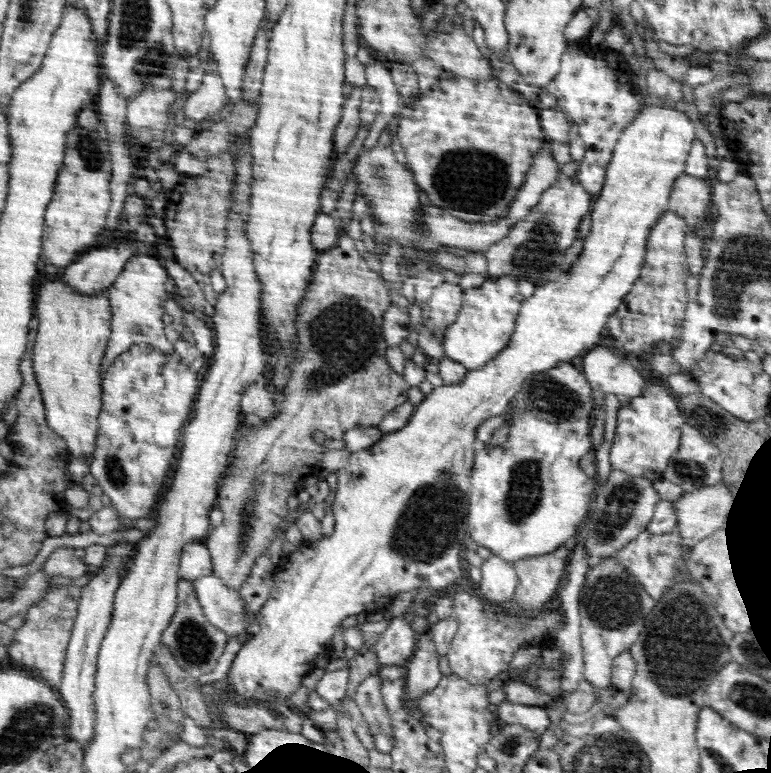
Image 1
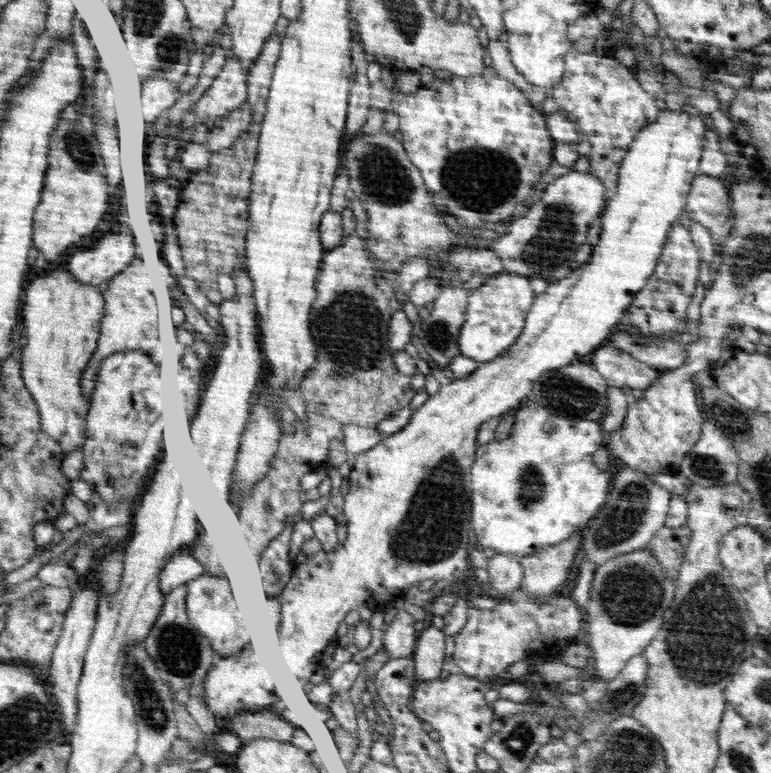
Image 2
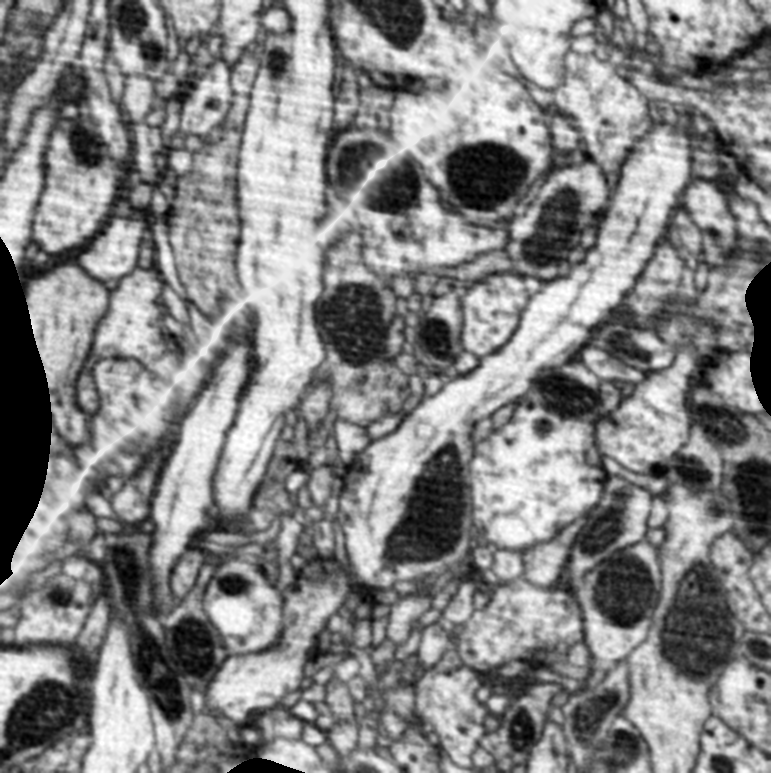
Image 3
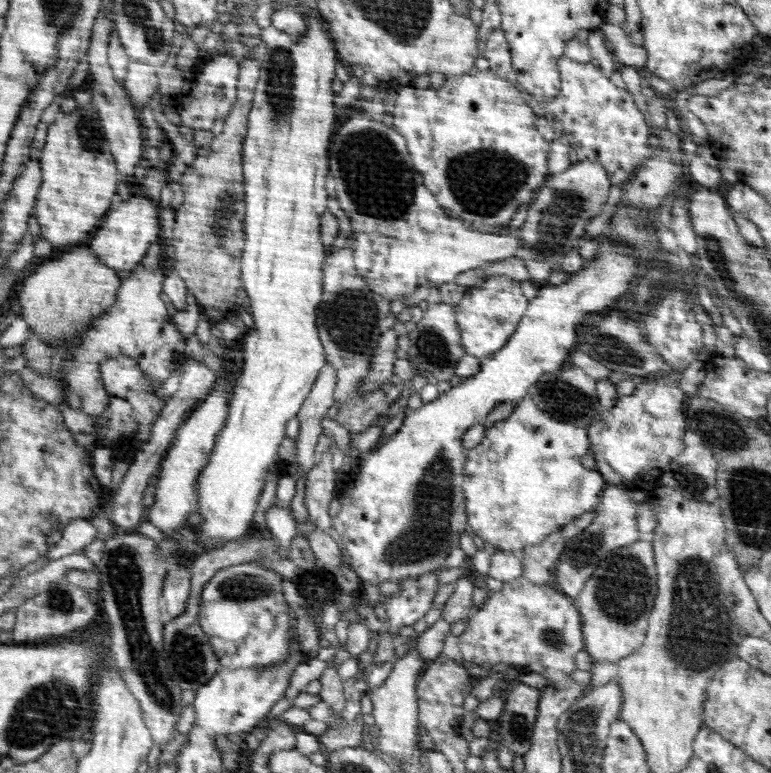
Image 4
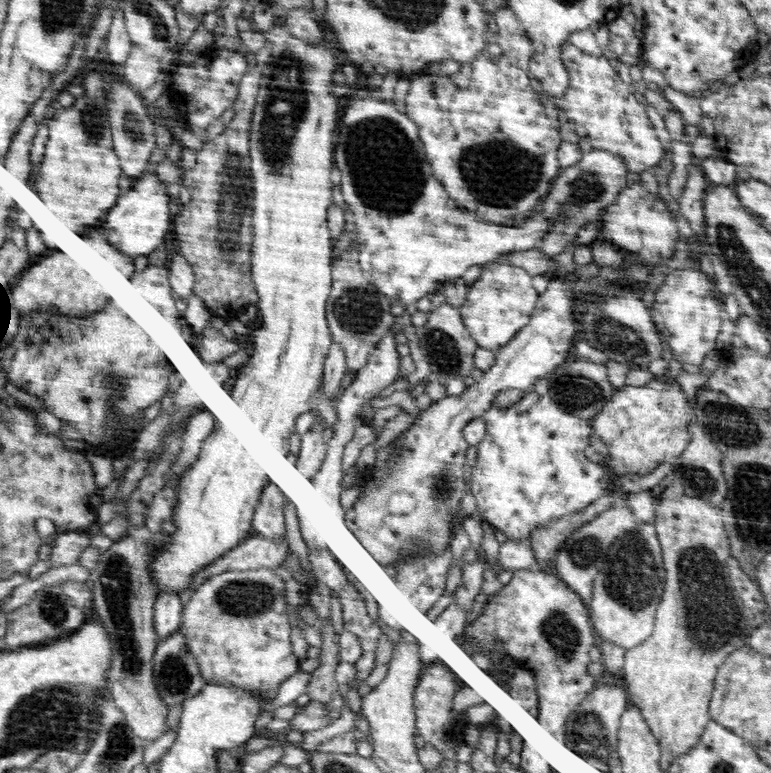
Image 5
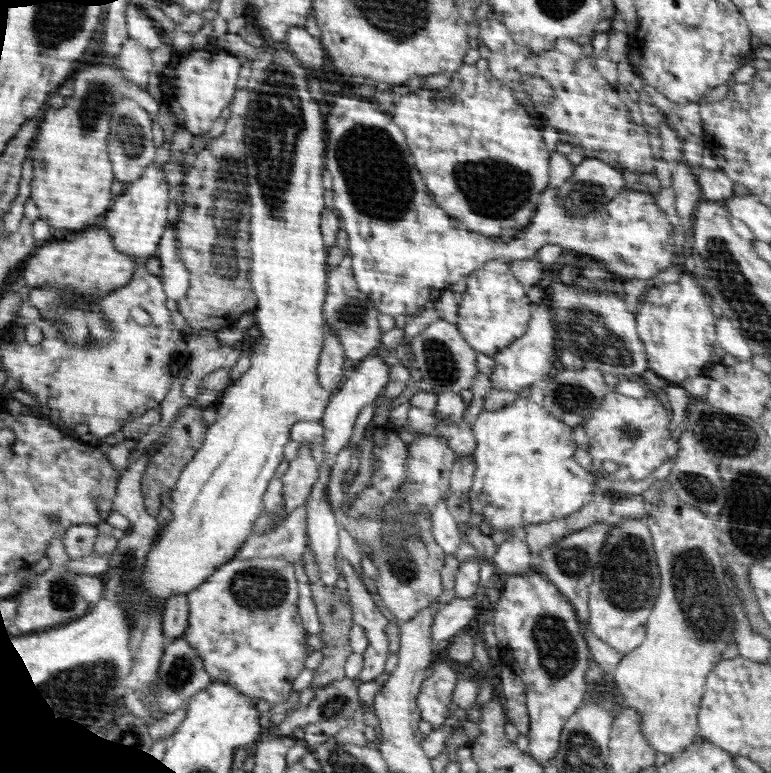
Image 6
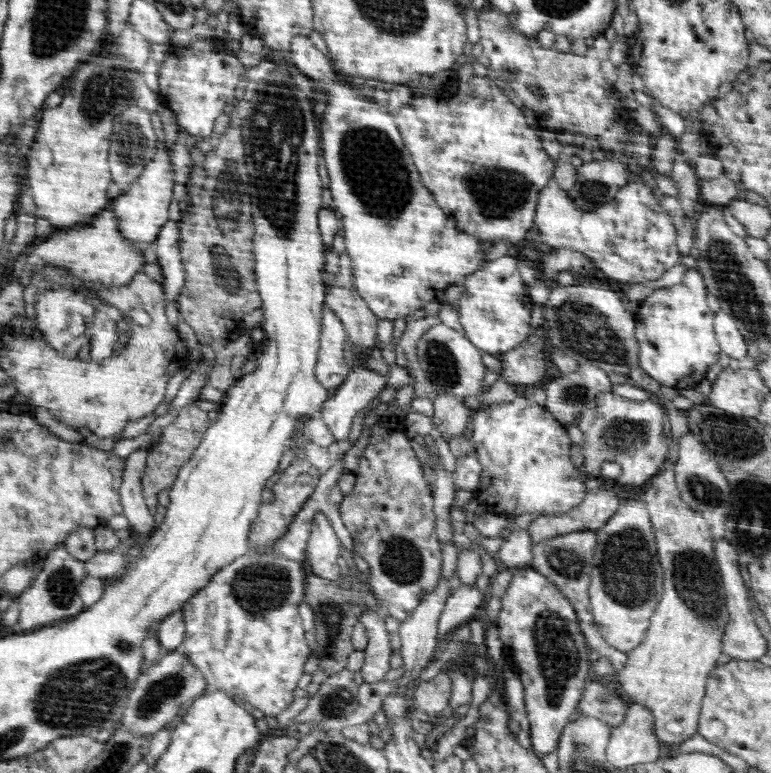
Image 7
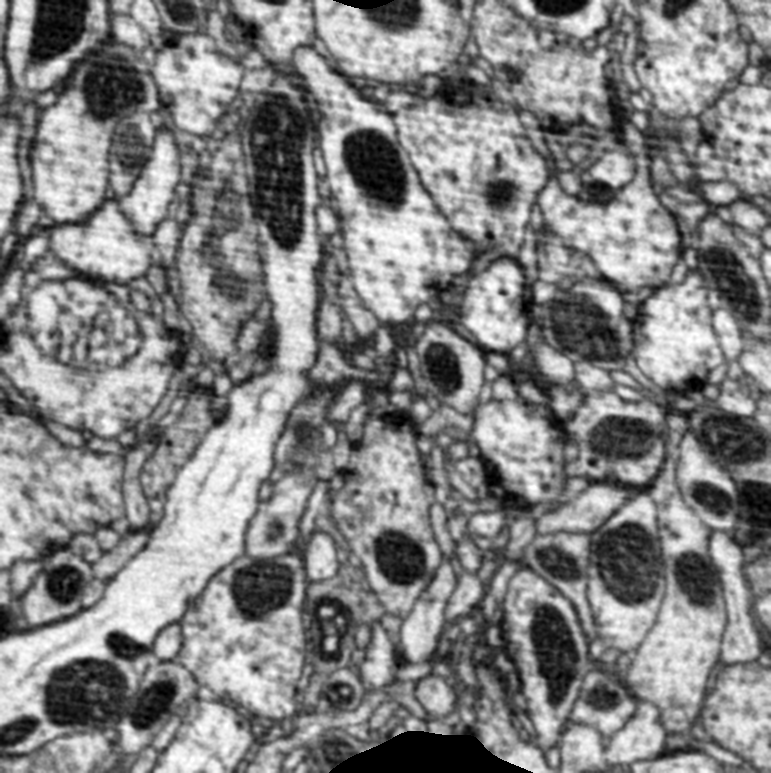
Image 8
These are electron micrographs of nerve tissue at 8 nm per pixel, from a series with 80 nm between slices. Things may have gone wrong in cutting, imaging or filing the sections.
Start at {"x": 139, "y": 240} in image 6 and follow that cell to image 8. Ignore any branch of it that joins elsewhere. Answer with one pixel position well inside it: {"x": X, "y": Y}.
{"x": 154, "y": 191}

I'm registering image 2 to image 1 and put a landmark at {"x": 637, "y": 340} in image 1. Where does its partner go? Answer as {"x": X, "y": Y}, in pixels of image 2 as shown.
{"x": 652, "y": 335}

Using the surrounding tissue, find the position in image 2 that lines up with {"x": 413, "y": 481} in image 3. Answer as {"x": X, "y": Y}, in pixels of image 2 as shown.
{"x": 414, "y": 484}

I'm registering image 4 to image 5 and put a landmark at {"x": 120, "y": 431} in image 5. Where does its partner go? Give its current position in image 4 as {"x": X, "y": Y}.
{"x": 128, "y": 423}

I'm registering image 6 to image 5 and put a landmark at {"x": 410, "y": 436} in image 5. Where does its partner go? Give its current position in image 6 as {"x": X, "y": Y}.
{"x": 402, "y": 444}

